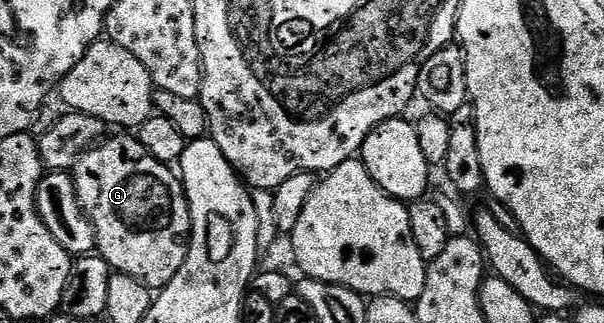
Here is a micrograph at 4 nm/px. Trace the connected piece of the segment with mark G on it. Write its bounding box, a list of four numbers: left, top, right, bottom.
[72,135,190,290]

